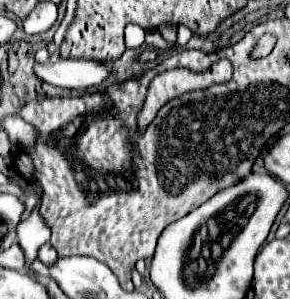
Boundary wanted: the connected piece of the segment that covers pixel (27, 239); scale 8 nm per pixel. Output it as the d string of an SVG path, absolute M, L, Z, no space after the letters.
M34 210L24 222L18 224L18 244L24 250L26 256L26 274L30 274L32 278L38 280L36 272L32 272L32 260L38 260L38 250L48 244L50 240L50 230L44 224L44 220L40 218L38 210Z

